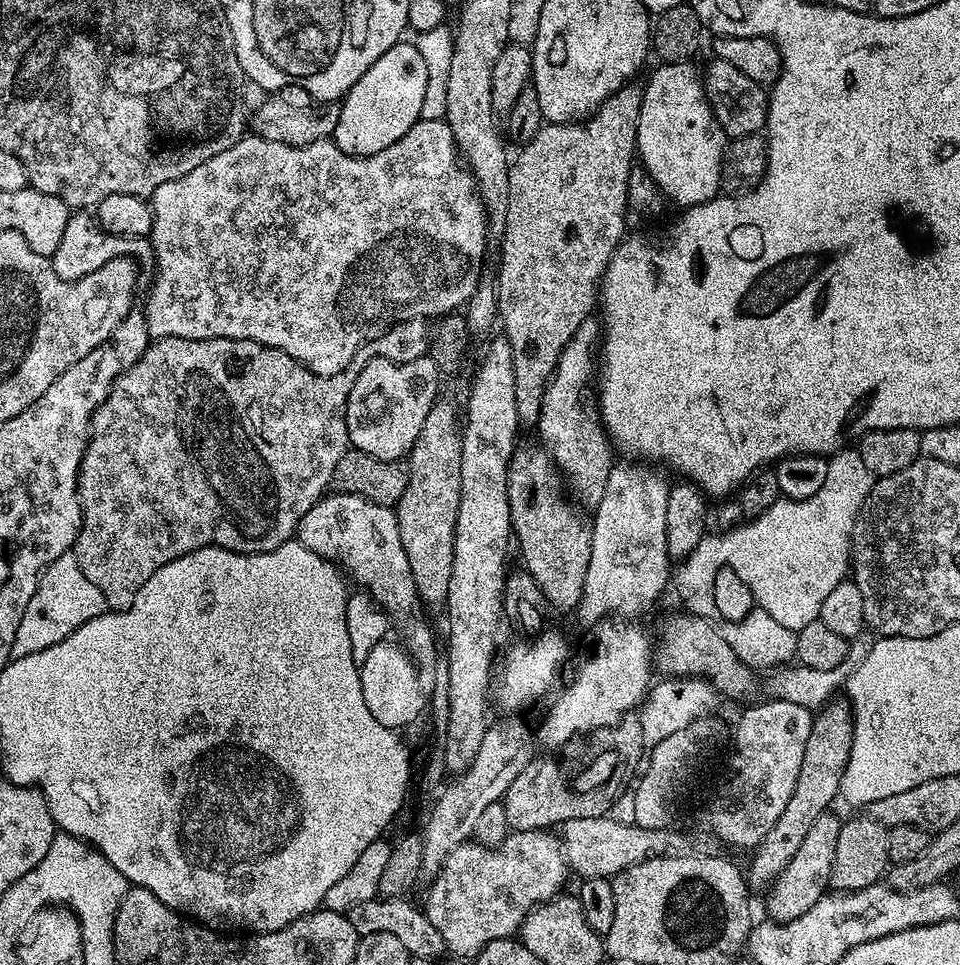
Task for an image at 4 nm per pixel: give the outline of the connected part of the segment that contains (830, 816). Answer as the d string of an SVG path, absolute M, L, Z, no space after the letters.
M832 810L824 812L818 822L810 826L794 858L790 858L789 864L779 872L767 889L769 921L785 924L794 918L802 918L802 914L806 914L806 910L810 910L810 906L814 906L814 902L821 900L829 891L834 866L834 846L838 846L838 830L842 823L841 817L836 817L834 813Z

